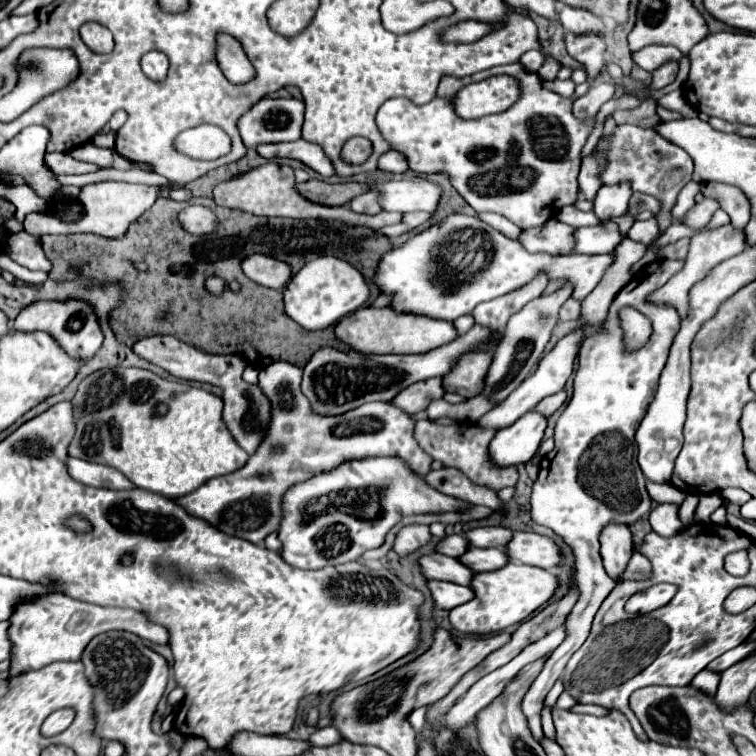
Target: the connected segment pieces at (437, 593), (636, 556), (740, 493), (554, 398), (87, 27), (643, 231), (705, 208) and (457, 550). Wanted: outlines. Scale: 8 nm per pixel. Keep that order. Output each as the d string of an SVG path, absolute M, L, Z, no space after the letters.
M429 581L429 589L433 595L435 607L447 609L447 611L471 601L475 595L471 587L463 587L463 585L449 583L449 581Z
M633 549L633 555L625 567L625 571L619 575L619 581L643 581L651 577L651 563L647 557L643 557L639 551Z
M726 488L720 494L724 499L740 507L751 499L749 493L737 488Z
M563 389L563 391L559 391L559 393L551 395L551 397L545 397L545 399L537 405L537 411L545 413L545 417L551 417L551 415L565 403L565 399L567 399L567 391Z
M88 22L81 26L80 36L83 42L96 53L110 53L114 48L112 33L96 22Z
M647 219L647 221L635 221L633 227L629 229L627 237L633 239L633 241L639 241L643 245L649 245L657 239L659 235L659 225L657 225L657 219Z
M705 197L701 203L697 203L697 207L693 207L693 211L689 211L689 223L685 223L685 225L695 227L695 229L705 227L705 225L711 221L713 213L715 213L719 207L721 207L721 205L719 205L717 199Z
M449 535L443 541L439 541L437 551L449 557L461 557L469 547L469 541L463 535Z

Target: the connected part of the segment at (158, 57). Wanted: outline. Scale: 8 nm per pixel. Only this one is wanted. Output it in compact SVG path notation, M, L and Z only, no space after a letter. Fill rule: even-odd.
M149 51L143 59L141 59L141 67L143 67L143 73L151 79L165 79L167 77L167 69L169 69L169 61L163 53L159 51Z

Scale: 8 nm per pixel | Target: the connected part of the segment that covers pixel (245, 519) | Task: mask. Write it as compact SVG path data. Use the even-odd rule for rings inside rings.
M275 361L265 367L259 373L259 385L273 403L273 423L257 453L249 457L249 463L243 469L209 479L209 483L201 485L191 495L173 499L189 515L207 521L219 531L261 545L263 539L279 527L281 495L291 483L299 483L321 471L331 471L331 467L337 467L337 463L343 463L345 459L401 455L403 459L409 459L409 465L417 473L431 471L433 457L419 447L413 435L415 419L393 403L365 403L337 417L313 415L309 401L299 389L301 369L287 361ZM275 447L281 447L281 451L275 451Z

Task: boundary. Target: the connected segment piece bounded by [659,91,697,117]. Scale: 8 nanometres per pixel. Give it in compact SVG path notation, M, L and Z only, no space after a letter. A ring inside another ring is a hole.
M673 91L673 93L665 95L659 103L663 107L667 107L667 109L673 109L673 111L683 113L685 117L697 117L697 109L687 101L687 97L685 97L683 91Z

